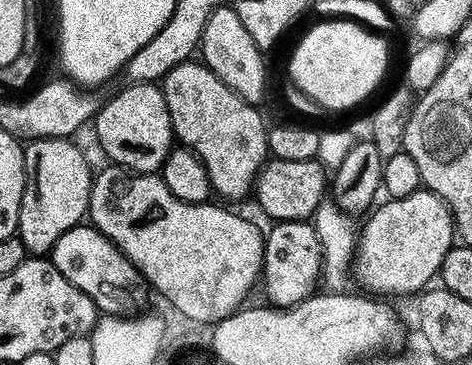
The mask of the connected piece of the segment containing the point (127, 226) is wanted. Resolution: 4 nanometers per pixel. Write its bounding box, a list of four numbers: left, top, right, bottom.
[87,167,264,323]

